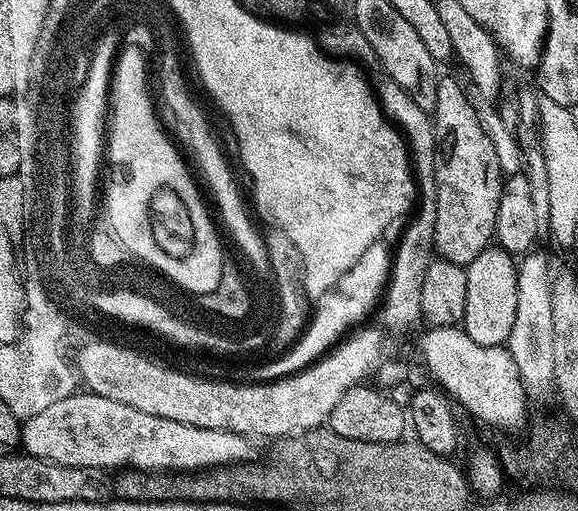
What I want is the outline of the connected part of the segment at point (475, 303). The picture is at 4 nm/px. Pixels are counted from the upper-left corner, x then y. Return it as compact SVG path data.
M489 246L466 266L466 310L462 327L474 342L482 346L504 346L514 330L514 314L518 314L518 264L512 253L499 246Z

